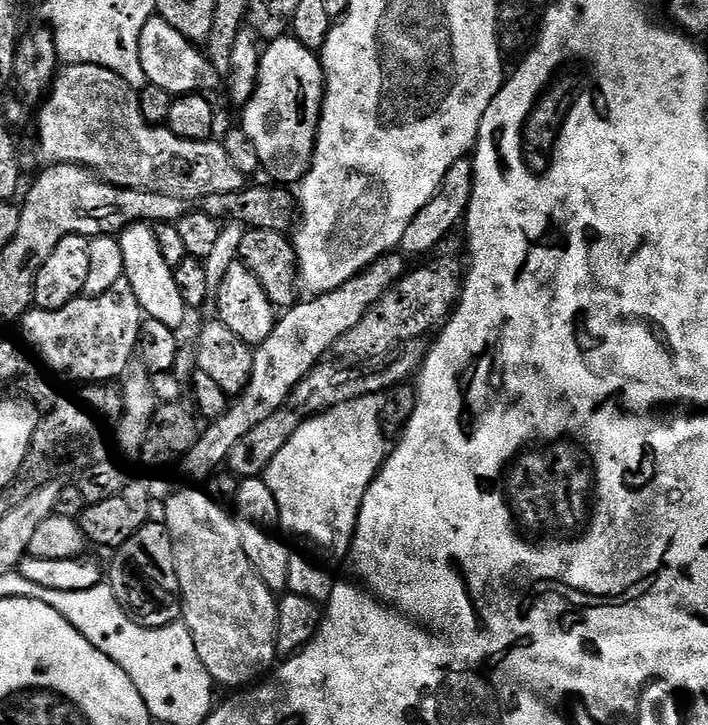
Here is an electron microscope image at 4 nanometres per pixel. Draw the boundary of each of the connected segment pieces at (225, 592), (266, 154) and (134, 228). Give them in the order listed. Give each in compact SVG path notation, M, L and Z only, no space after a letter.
M192 488L186 489L185 492L173 491L163 508L162 520L168 529L168 537L172 539L174 566L180 583L182 623L190 630L190 638L194 638L194 650L198 650L202 666L206 666L217 685L225 684L226 687L232 688L228 690L240 690L245 686L255 685L278 660L277 597L250 566L238 538L235 519L223 507L213 502L206 491L195 492Z
M291 34L271 41L260 58L260 73L254 94L250 102L243 105L242 126L258 150L261 165L272 171L277 185L299 185L310 170L323 101L324 66L321 57Z
M151 223L132 224L119 233L118 239L122 246L122 262L124 263L124 279L130 282L136 300L140 304L141 313L147 319L157 320L177 330L183 329L184 319L190 315L176 273L162 258L162 250L158 250L156 229Z

